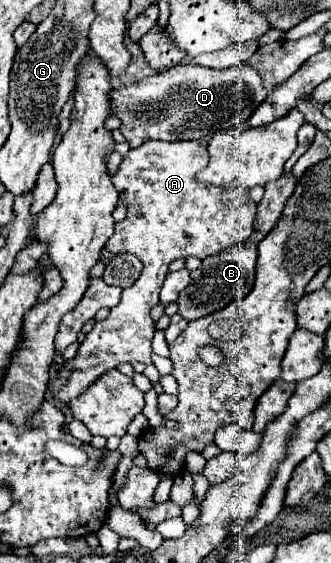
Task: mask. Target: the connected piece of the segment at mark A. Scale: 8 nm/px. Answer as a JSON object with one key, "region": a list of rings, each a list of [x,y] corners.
{"region":[[[148,140],[146,144],[132,148],[128,156],[122,160],[116,178],[112,178],[116,190],[120,192],[122,202],[128,206],[128,214],[122,222],[114,226],[114,234],[106,242],[106,250],[112,254],[134,254],[142,264],[144,272],[140,278],[122,292],[122,300],[110,310],[108,318],[96,322],[94,328],[86,334],[86,340],[78,346],[78,354],[74,360],[64,364],[54,380],[54,396],[58,402],[68,404],[74,396],[78,396],[86,386],[90,386],[98,376],[116,368],[122,362],[144,362],[146,369],[143,374],[151,381],[152,387],[160,379],[158,370],[152,363],[152,336],[154,336],[154,320],[150,318],[152,306],[158,302],[158,294],[162,282],[168,274],[168,266],[176,258],[206,258],[210,254],[218,254],[230,246],[246,242],[254,232],[254,216],[256,204],[250,198],[250,190],[222,190],[210,184],[200,184],[196,174],[204,170],[208,162],[206,144],[192,140],[192,142],[154,142]]]}

